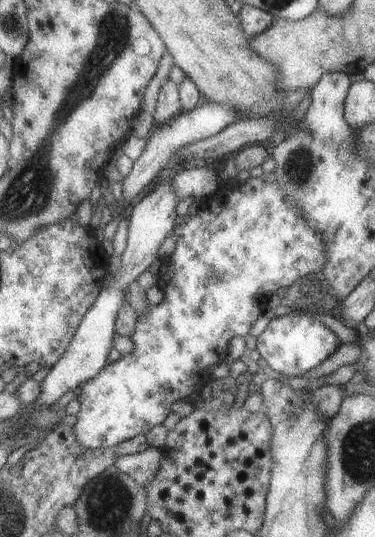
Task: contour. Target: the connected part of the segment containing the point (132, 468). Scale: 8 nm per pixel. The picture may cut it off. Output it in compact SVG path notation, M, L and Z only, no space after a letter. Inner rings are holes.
M149 446L144 451L120 456L115 466L126 475L129 475L140 485L148 486L161 468L160 462L163 453L160 448Z

